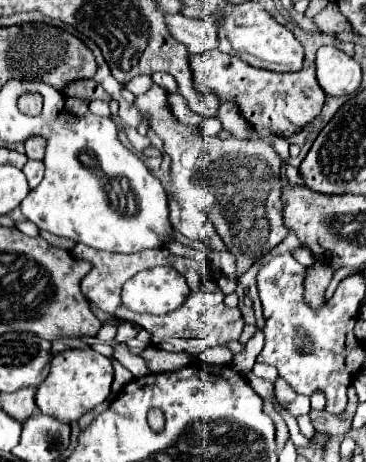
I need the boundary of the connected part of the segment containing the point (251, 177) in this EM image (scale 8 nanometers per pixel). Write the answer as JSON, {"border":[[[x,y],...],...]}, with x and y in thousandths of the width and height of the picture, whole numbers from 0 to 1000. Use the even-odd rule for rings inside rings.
{"border":[[[418,180],[407,197],[369,214],[374,236],[402,249],[407,275],[451,305],[451,331],[467,340],[467,407],[489,422],[525,424],[505,435],[582,435],[566,457],[571,478],[648,561],[648,600],[784,513],[768,474],[768,344],[730,301],[626,301],[555,297],[544,275],[500,271],[462,236],[456,197]]]}

